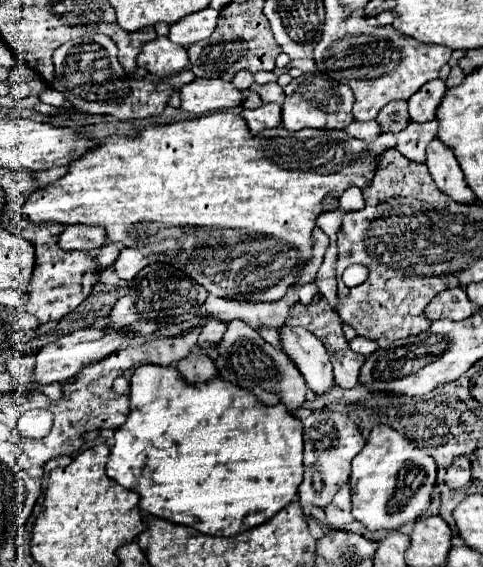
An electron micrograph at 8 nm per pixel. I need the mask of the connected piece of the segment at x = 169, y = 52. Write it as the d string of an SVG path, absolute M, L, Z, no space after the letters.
M158 36L154 42L148 42L142 48L136 62L148 70L154 82L158 82L158 78L170 78L188 68L188 52L186 48L170 42L166 36Z

